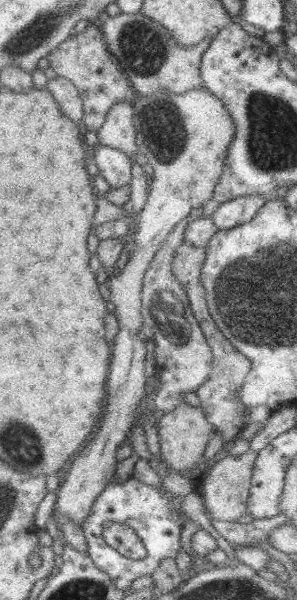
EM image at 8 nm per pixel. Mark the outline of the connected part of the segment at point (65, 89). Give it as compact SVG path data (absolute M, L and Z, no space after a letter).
M56 76L54 79L48 79L46 87L55 97L56 103L59 105L62 113L83 129L84 105L76 86L69 79Z

